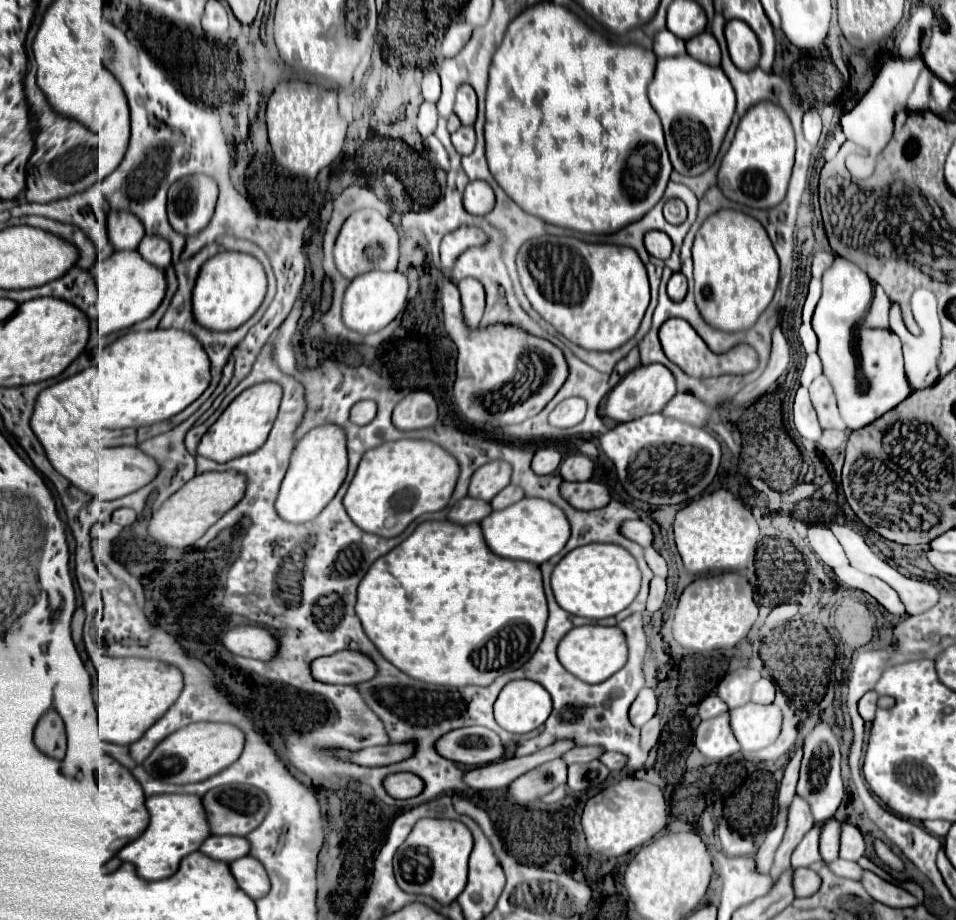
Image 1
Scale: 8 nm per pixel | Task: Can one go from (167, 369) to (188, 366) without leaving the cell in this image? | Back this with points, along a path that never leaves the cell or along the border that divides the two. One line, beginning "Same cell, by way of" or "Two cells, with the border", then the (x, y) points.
Same cell, by way of (178, 372)

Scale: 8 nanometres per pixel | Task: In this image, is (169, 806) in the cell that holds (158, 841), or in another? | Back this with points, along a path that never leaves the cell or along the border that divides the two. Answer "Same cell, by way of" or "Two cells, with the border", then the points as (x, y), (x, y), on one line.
Same cell, by way of (157, 829), (165, 814)

